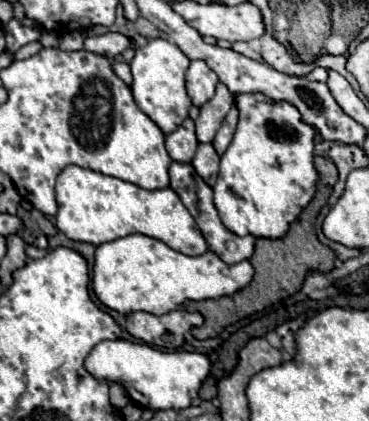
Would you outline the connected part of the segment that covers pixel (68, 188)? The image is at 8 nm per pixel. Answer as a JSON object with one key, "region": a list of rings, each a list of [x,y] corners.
{"region":[[[67,166],[57,176],[55,190],[59,204],[59,212],[55,216],[57,228],[75,242],[99,246],[129,234],[145,234],[187,256],[201,256],[207,252],[207,242],[201,230],[171,188],[151,192],[113,176],[105,176],[79,166]]]}

